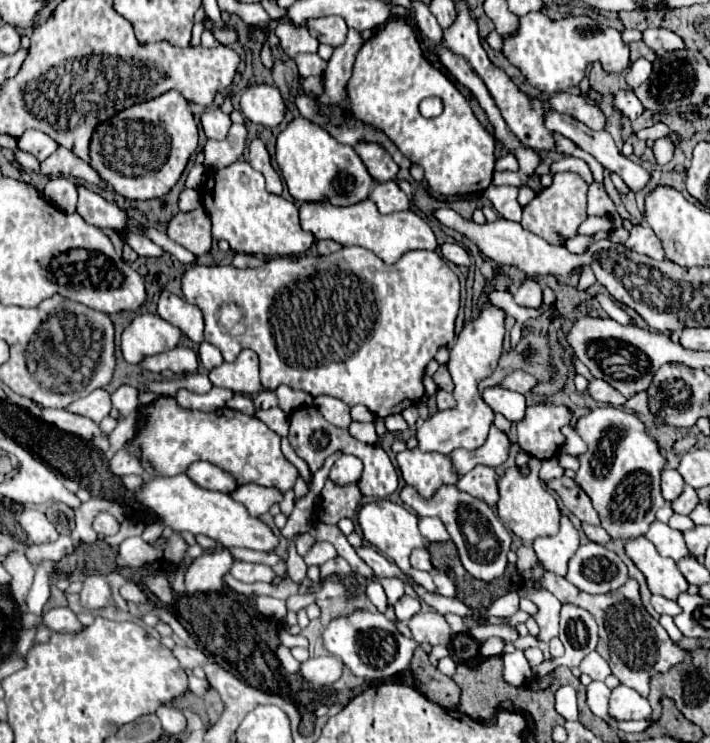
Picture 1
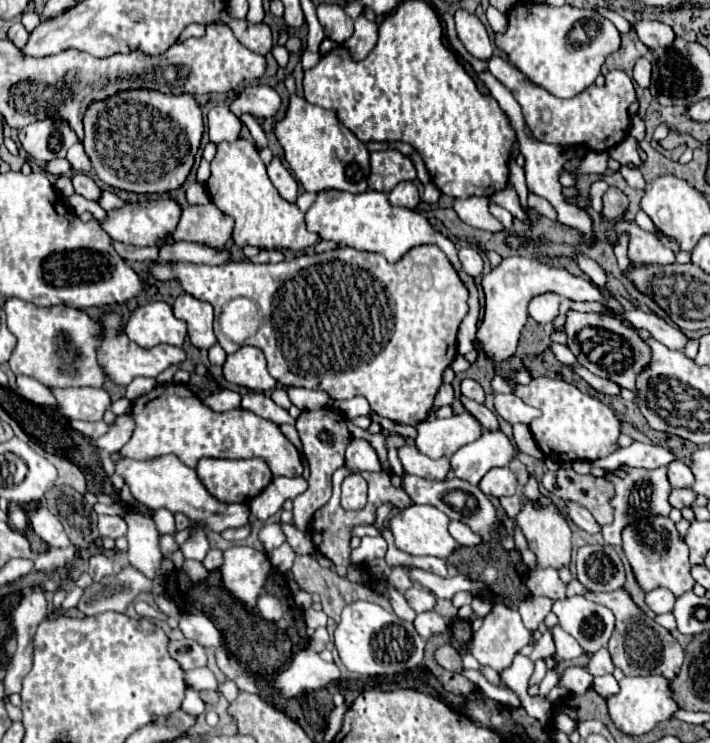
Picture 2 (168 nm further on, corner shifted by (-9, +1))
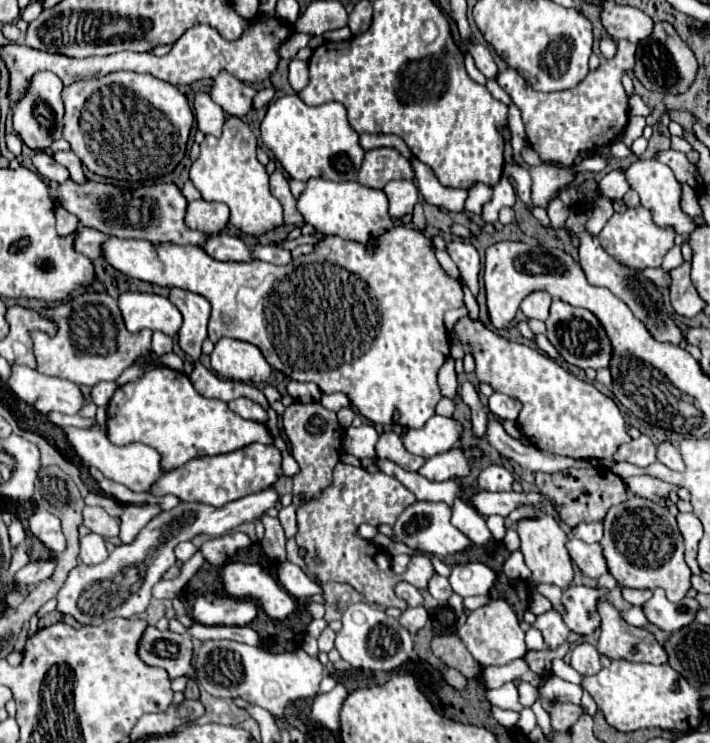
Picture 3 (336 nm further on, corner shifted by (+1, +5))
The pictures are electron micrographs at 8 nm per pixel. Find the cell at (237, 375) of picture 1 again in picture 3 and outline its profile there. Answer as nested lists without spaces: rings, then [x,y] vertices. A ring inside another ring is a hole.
[[[220,338],[216,342],[210,364],[218,376],[240,382],[264,382],[272,372],[258,346],[234,338]]]

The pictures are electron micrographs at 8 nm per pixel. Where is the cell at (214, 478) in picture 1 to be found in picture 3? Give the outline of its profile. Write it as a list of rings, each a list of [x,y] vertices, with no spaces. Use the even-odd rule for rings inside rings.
[[[260,442],[248,444],[240,450],[234,450],[230,454],[220,454],[220,456],[202,456],[186,462],[182,468],[166,472],[160,476],[152,488],[148,490],[154,496],[164,496],[164,494],[174,494],[182,502],[202,502],[210,506],[224,506],[232,500],[244,498],[248,494],[266,490],[274,486],[274,482],[282,476],[282,452],[274,444],[266,446]]]

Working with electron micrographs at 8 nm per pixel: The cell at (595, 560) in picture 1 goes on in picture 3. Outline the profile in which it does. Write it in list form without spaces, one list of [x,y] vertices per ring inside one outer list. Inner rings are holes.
[[[570,538],[568,552],[584,576],[600,578],[602,574],[608,572],[600,544],[588,544],[588,542],[582,542],[578,538]]]

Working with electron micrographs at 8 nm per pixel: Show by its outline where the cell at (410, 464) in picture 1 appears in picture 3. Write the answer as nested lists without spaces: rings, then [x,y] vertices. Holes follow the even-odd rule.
[[[386,430],[380,434],[380,440],[376,444],[376,456],[388,458],[388,460],[396,462],[398,466],[402,466],[404,470],[410,470],[410,472],[418,472],[418,468],[424,464],[424,458],[416,458],[414,454],[410,454],[404,448],[402,438],[394,430]]]

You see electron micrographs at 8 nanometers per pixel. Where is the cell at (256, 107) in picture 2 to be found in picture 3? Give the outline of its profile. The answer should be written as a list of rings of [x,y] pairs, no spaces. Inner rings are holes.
[[[222,70],[210,88],[210,96],[216,104],[220,104],[228,114],[242,118],[246,112],[252,110],[252,98],[256,90],[242,80],[234,78],[226,70]]]

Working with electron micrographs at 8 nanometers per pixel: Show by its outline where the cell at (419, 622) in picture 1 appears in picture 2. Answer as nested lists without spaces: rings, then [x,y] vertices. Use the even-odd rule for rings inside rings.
[[[422,612],[416,616],[414,626],[422,638],[430,638],[434,634],[446,634],[450,632],[450,624],[436,612]]]

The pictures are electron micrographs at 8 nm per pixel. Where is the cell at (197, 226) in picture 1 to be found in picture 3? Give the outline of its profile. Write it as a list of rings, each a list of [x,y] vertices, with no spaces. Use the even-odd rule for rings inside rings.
[[[206,200],[190,202],[186,222],[188,226],[192,226],[192,230],[204,230],[206,234],[220,234],[228,224],[228,206]]]

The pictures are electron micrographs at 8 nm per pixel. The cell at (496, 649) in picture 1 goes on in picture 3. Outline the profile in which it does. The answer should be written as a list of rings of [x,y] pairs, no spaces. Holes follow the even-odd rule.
[[[490,600],[492,604],[482,606],[468,614],[466,624],[458,630],[458,636],[470,650],[470,654],[482,664],[482,666],[502,666],[516,658],[526,656],[528,648],[524,644],[524,632],[518,626],[518,618],[512,612],[512,608],[504,600]]]

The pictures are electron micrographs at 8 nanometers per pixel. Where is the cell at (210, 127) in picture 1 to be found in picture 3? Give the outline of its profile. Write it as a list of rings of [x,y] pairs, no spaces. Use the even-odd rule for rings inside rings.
[[[198,92],[194,100],[194,114],[198,128],[204,134],[220,136],[222,134],[222,124],[224,124],[224,110],[210,98],[208,92]]]

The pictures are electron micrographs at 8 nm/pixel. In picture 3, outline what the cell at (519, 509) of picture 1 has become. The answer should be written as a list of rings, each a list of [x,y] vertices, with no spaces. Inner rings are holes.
[[[540,514],[540,518],[518,522],[516,532],[518,532],[520,540],[522,540],[520,550],[524,552],[526,566],[532,570],[532,576],[528,578],[530,586],[534,588],[538,584],[554,584],[558,588],[568,588],[568,584],[574,578],[574,566],[572,566],[572,558],[570,558],[570,554],[566,550],[568,536],[558,526],[558,522],[552,516]]]

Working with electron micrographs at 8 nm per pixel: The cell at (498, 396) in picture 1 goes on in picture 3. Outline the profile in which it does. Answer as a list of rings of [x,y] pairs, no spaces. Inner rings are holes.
[[[494,392],[494,394],[490,396],[488,408],[490,408],[492,414],[496,414],[496,416],[502,418],[502,420],[516,420],[518,414],[520,414],[520,400],[510,398],[510,396],[506,396],[506,394]]]

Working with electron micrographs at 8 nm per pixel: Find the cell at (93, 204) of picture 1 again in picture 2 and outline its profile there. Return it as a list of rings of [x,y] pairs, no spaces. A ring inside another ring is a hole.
[[[76,172],[76,174],[72,176],[72,184],[74,184],[76,194],[80,194],[80,196],[92,200],[92,202],[98,202],[98,200],[102,198],[100,186],[98,186],[90,176],[86,176],[86,174],[82,174],[82,172]]]

